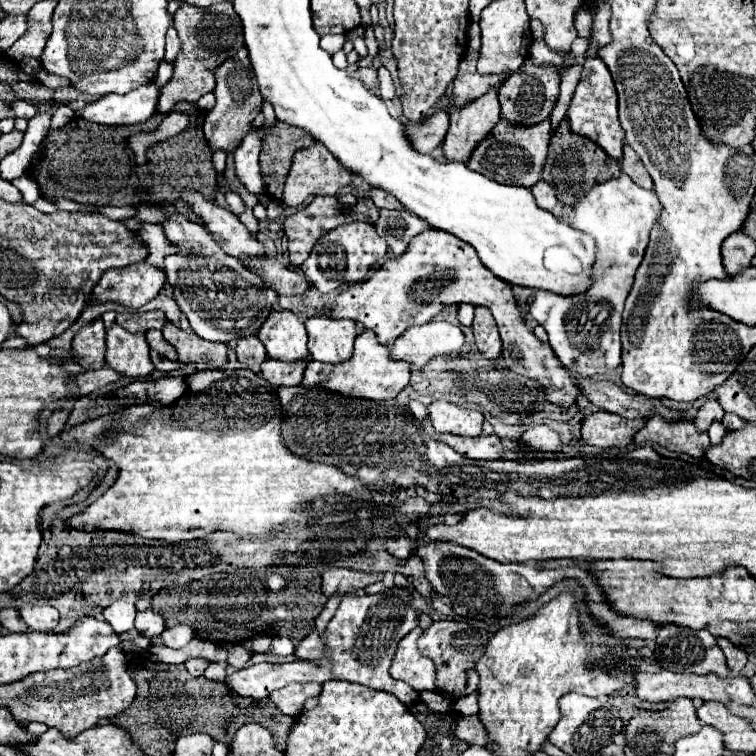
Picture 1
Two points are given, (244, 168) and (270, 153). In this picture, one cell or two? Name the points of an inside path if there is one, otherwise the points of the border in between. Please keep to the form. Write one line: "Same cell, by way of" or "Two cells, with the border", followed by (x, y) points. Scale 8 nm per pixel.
Two cells, with the border (259, 129), (259, 136), (262, 137), (262, 148), (259, 156), (259, 164), (262, 172), (262, 177), (266, 185), (266, 192)

